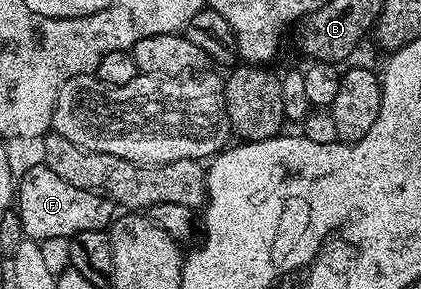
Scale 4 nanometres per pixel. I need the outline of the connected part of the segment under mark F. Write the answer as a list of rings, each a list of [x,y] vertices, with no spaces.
[[[37,164],[23,173],[21,170],[16,181],[16,212],[22,232],[29,240],[41,243],[44,239],[72,238],[80,231],[105,230],[113,222],[116,206],[110,198],[72,187],[72,183],[64,183],[46,164]]]

